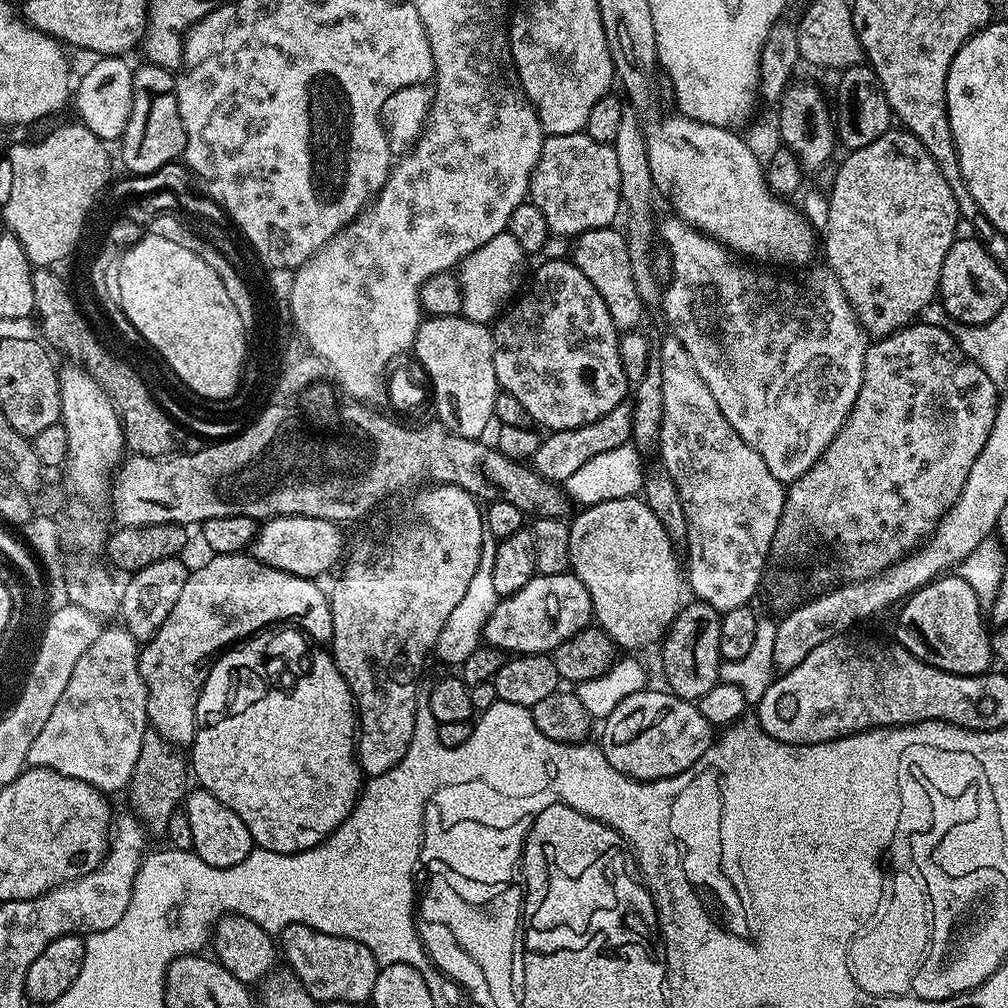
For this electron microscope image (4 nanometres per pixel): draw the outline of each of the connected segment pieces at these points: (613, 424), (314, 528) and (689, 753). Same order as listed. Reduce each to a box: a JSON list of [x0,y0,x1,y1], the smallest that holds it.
[[531,402,632,482],[250,516,346,578],[602,690,714,780]]

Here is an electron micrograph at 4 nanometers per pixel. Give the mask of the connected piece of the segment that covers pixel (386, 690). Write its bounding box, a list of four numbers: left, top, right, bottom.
[330,484,486,777]

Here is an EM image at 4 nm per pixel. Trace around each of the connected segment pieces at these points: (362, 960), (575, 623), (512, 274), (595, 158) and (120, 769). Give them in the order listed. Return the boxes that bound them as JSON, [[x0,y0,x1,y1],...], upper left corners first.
[[278,924,381,1006],[483,571,593,654],[458,231,526,325],[528,131,621,238],[27,626,148,794]]

